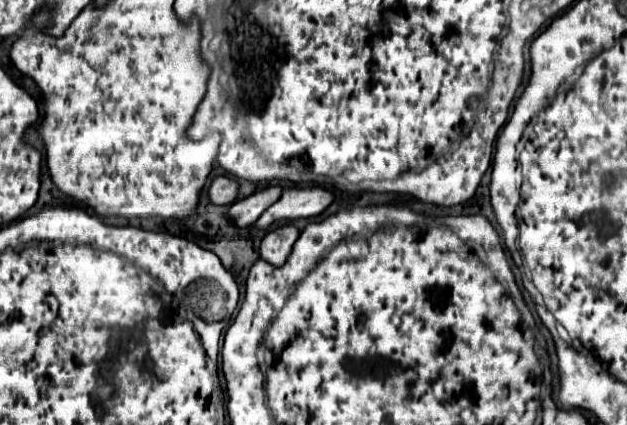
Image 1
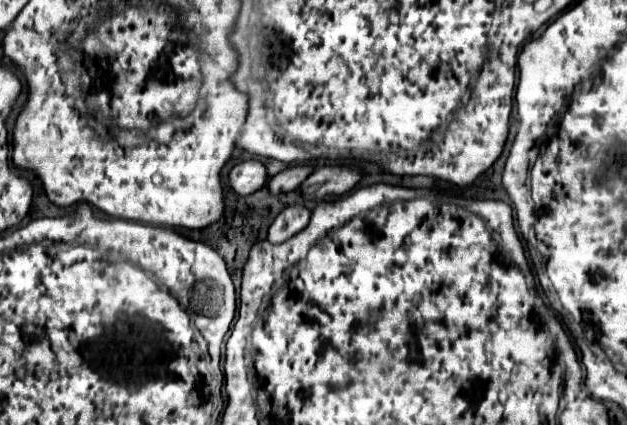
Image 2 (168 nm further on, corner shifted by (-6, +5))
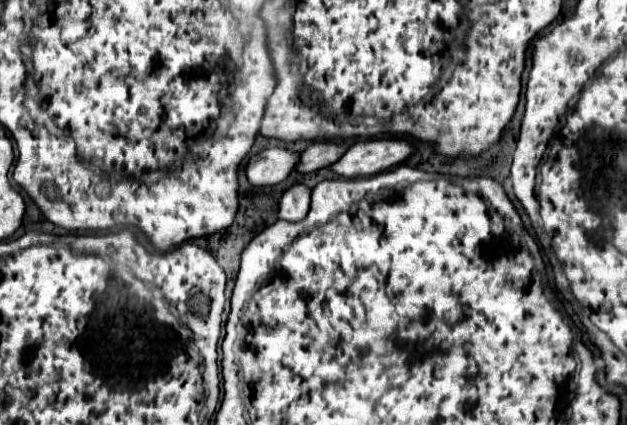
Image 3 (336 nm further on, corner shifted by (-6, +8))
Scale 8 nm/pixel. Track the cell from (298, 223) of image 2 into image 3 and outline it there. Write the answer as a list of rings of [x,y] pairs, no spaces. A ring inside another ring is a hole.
[[[307,185],[289,187],[279,203],[279,219],[285,221],[303,219],[309,213],[309,199],[311,199],[311,189]]]

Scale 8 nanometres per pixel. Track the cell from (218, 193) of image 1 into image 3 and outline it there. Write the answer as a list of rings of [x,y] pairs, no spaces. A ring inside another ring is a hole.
[[[273,147],[265,149],[257,155],[253,155],[247,165],[247,179],[255,187],[265,187],[265,185],[277,185],[281,183],[299,163],[299,155],[295,151],[283,149],[283,147]]]

